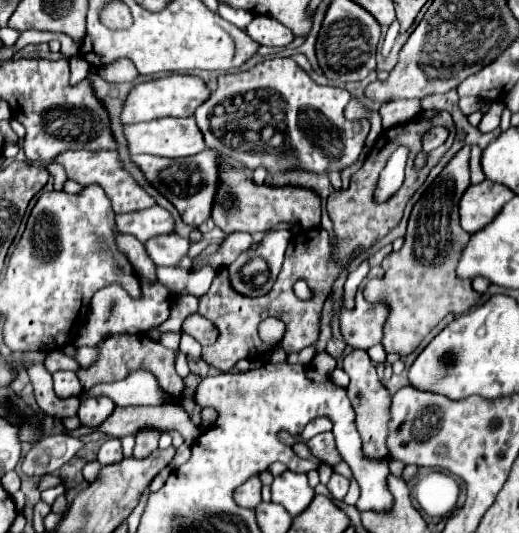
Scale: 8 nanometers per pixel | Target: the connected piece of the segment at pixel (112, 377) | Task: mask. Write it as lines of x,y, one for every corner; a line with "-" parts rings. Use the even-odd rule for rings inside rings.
135,333
135,335
113,335
113,337
107,337
103,339
99,345
101,349
101,355
97,359
95,365
91,365
89,369
79,369
77,375
81,379
81,385
85,389
93,387
93,385
99,385
99,383
111,383
111,381
117,381
117,379
123,379
129,371
133,369
147,369
151,371
157,379
159,379
159,385
169,391
171,395
179,397
181,399
181,389
183,389
183,379
175,373
175,363
173,363
173,351
163,347
161,343
155,343
151,341
147,335
143,333

